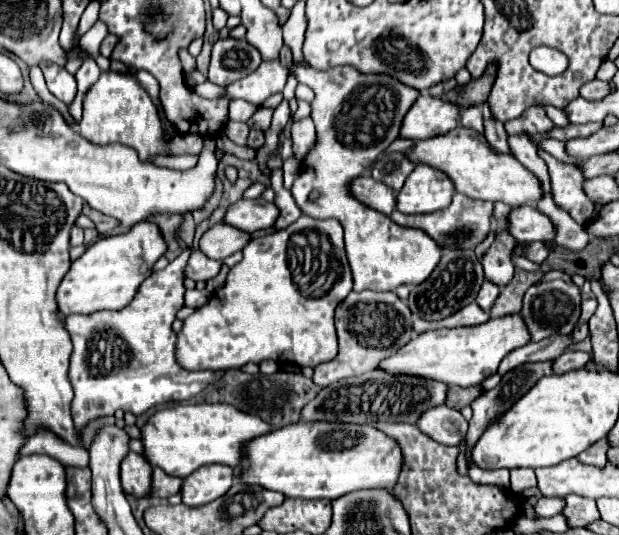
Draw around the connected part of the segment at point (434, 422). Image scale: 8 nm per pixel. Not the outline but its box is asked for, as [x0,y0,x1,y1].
[416,406,468,446]

